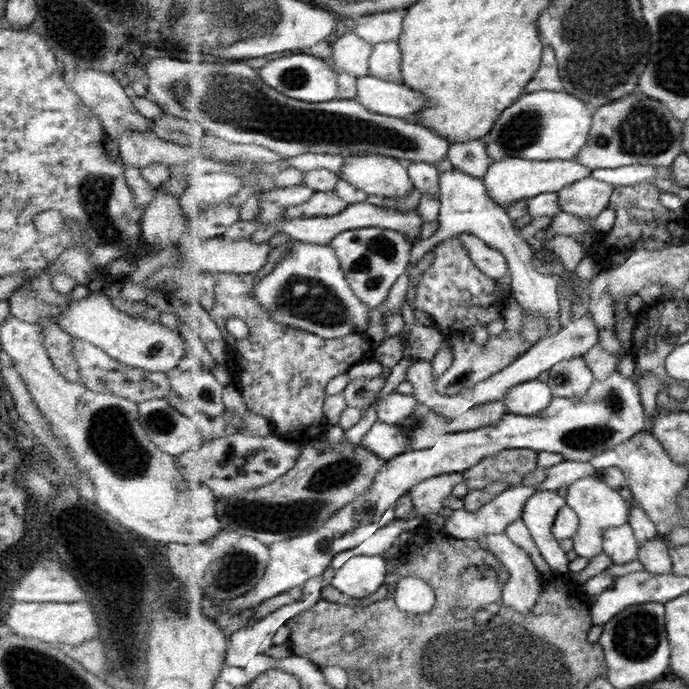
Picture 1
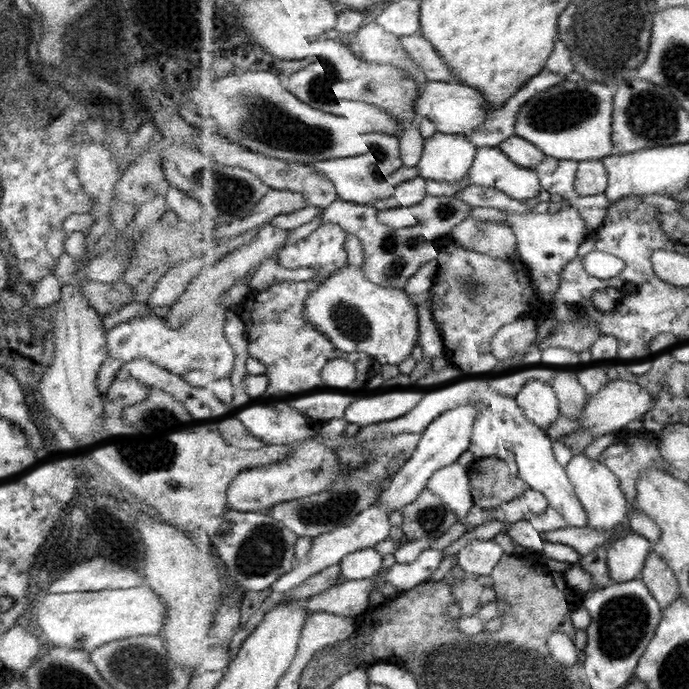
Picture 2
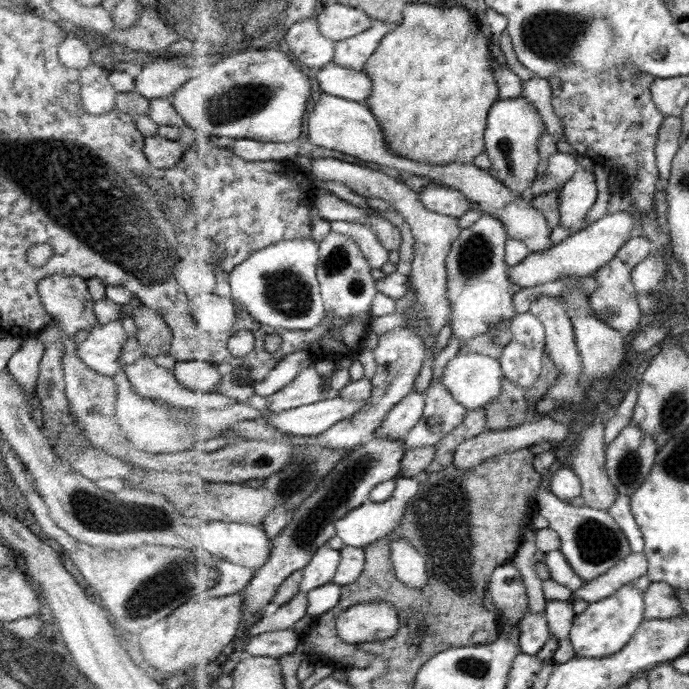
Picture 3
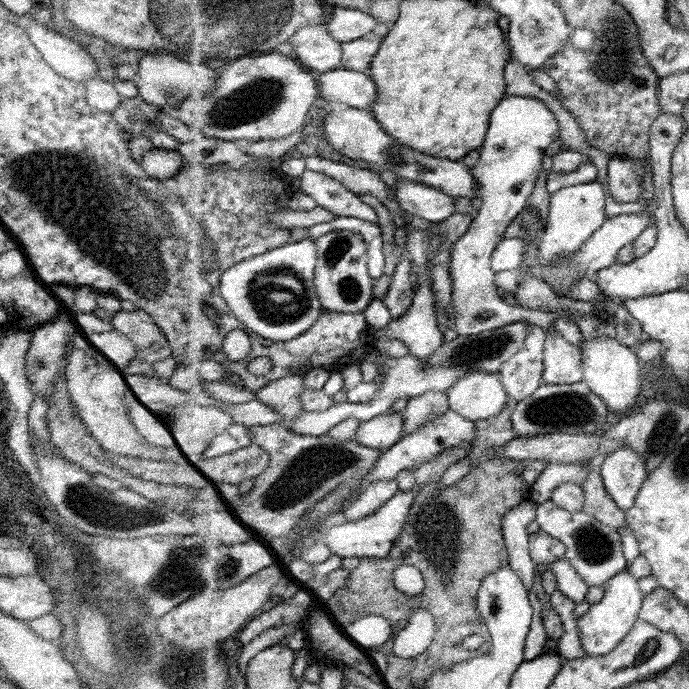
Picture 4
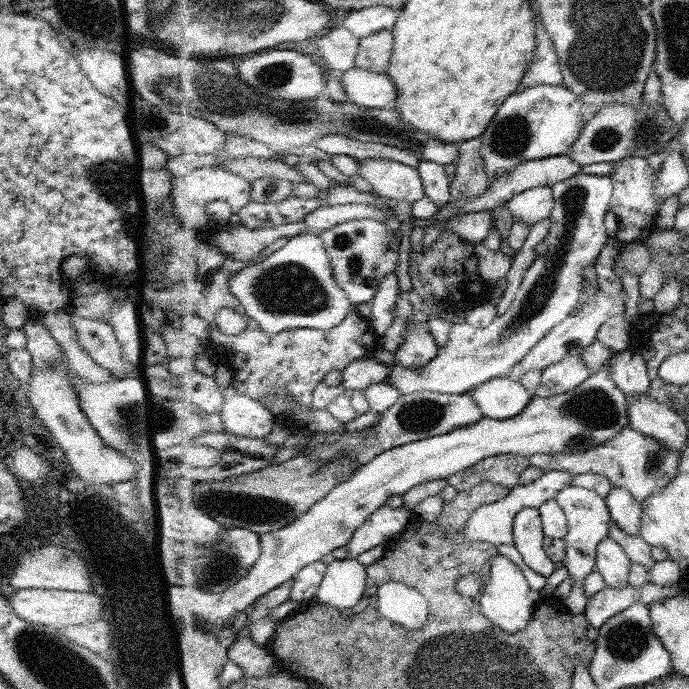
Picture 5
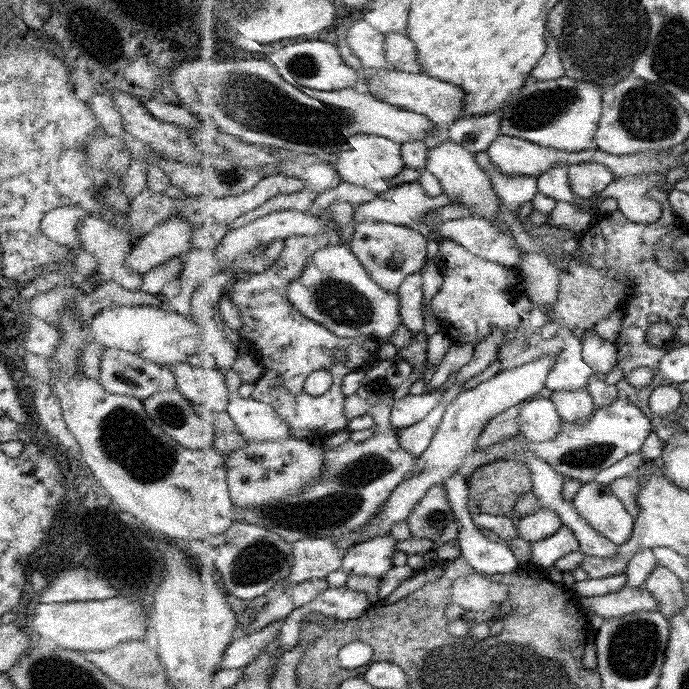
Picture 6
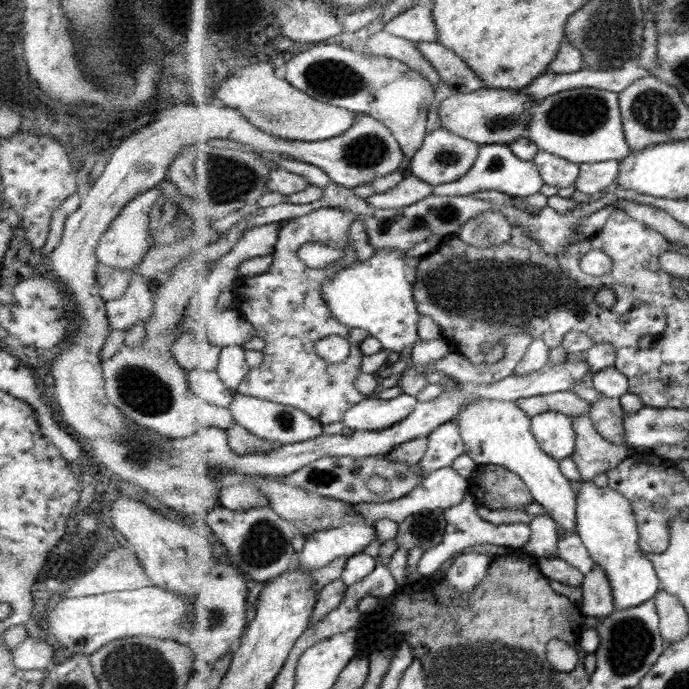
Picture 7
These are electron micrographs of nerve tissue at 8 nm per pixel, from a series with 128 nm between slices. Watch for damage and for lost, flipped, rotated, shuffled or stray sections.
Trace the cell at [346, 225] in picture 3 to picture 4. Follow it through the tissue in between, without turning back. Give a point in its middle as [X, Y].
[375, 240]

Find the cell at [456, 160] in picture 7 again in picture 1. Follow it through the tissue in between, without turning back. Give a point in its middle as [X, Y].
[466, 207]

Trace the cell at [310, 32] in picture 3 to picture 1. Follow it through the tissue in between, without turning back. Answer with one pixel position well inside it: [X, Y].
[352, 53]

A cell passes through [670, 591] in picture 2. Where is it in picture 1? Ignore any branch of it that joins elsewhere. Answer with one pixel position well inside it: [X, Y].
[656, 556]

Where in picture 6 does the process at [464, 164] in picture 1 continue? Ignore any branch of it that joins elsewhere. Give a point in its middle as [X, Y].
[477, 133]

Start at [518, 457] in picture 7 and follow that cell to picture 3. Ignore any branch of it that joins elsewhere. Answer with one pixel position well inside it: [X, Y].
[604, 628]

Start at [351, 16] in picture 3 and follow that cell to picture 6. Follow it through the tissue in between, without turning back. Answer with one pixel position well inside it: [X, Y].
[394, 17]

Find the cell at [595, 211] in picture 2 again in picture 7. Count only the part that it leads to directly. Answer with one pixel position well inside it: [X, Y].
[556, 172]

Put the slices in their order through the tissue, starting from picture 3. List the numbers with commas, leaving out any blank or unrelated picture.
3, 4, 5, 1, 6, 2, 7

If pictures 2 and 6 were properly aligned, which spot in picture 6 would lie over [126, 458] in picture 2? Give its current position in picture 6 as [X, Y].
[131, 470]

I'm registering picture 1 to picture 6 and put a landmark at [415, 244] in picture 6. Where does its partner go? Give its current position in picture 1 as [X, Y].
[402, 245]

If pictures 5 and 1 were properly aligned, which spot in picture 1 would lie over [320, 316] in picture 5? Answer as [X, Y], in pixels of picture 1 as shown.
[322, 322]

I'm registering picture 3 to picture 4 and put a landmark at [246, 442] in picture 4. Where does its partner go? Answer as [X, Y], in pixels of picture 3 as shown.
[254, 436]

